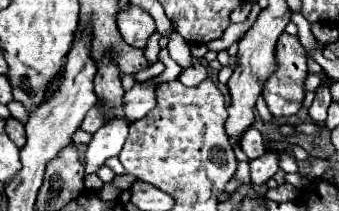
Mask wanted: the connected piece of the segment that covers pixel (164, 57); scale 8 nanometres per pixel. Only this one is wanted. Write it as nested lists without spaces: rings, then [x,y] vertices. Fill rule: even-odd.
[[[166,48],[160,50],[158,58],[164,63],[165,70],[159,76],[151,78],[146,82],[151,85],[157,85],[161,82],[167,82],[177,79],[182,68],[170,58],[168,50]]]

